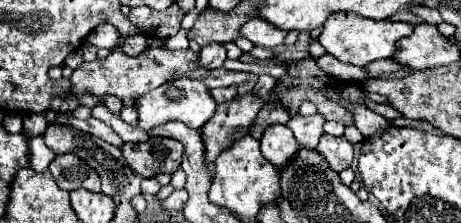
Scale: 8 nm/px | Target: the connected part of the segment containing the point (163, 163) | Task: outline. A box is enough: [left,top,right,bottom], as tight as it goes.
[122,136,184,178]

